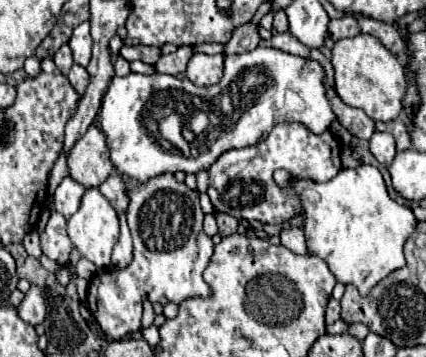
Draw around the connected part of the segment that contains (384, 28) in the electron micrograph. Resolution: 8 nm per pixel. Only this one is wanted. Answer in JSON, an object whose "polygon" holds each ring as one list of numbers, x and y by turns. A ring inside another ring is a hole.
{"polygon":[[361,17,359,19,359,29,361,33,369,33,373,37,377,37,393,55,397,57,405,57,405,39,401,37,399,29,395,25,371,19,371,17]]}

